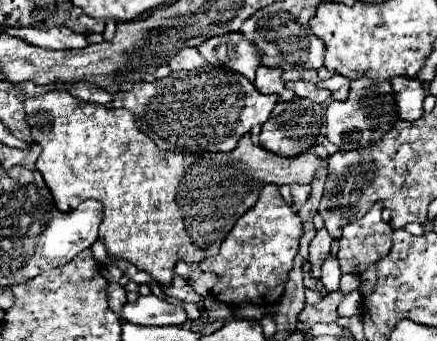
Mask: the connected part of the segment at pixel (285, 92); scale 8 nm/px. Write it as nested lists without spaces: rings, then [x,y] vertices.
[[[260,66],[256,70],[256,80],[254,86],[262,94],[278,94],[280,102],[292,100],[292,92],[284,86],[282,82],[282,68],[270,68],[270,66]]]

